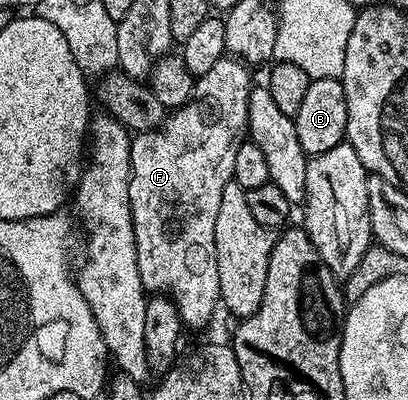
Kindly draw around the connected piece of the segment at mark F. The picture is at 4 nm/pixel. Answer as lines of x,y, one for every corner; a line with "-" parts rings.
225,56
218,60
218,64
214,64
214,68
210,68
210,72
199,75
195,79
194,85
192,87
192,95
190,100
185,106
179,106
174,111
171,111
165,117
164,123
159,126
156,130
147,130
141,134
136,134
132,139
132,147
130,148
130,180
128,181
128,191
130,192
130,208
132,209
132,231
134,232
134,244
136,245
136,263
138,264
138,276
142,280
145,291
155,292
160,296
167,296
171,298
173,304
178,308
180,313
181,323
185,327
188,326
204,326
212,318
212,313
215,312
216,306
218,310
218,303
220,302
220,285
218,284
218,256
216,255
216,249
214,248
214,224
218,220
218,207
222,205
222,191
226,188
226,184
232,181
232,173
234,172
234,155
238,153
238,148
242,143
248,138
248,104
250,102
250,92
254,85
254,79
251,78
249,67
245,63
241,62
239,58
233,58
231,56

